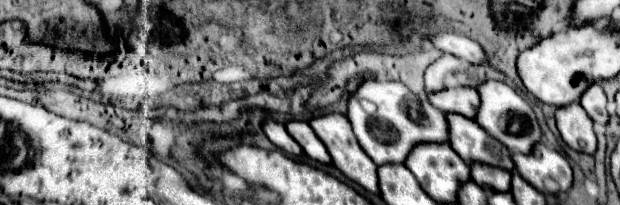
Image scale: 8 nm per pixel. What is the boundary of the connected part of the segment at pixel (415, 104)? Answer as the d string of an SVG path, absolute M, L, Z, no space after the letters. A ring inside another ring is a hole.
M376 78L364 80L358 86L358 90L354 92L354 96L348 100L348 114L346 116L352 124L352 130L360 142L362 150L378 166L382 166L386 162L396 162L396 164L404 162L414 144L448 142L448 124L444 122L444 112L440 112L438 108L432 108L426 94L416 96L402 82L394 82L394 80L380 82ZM358 98L366 98L366 100L374 102L376 114L374 116L366 114L362 110L362 106L358 104Z

